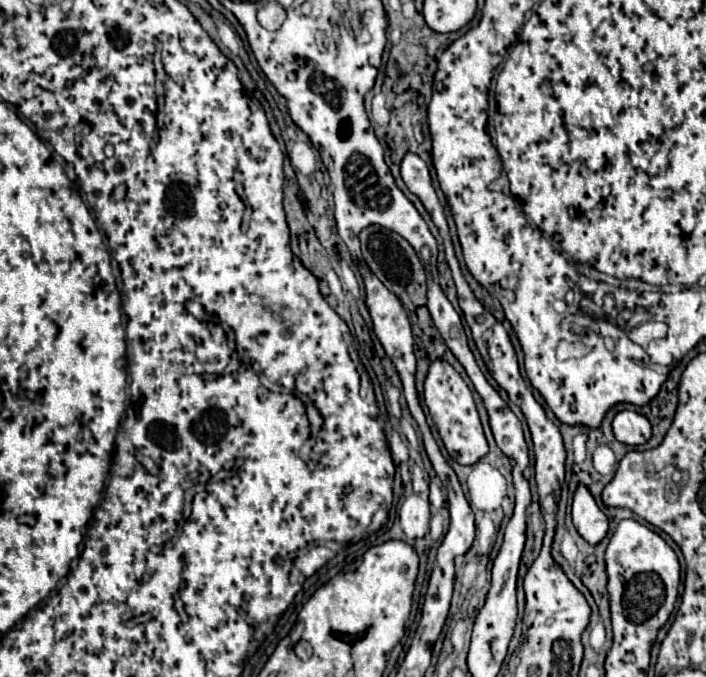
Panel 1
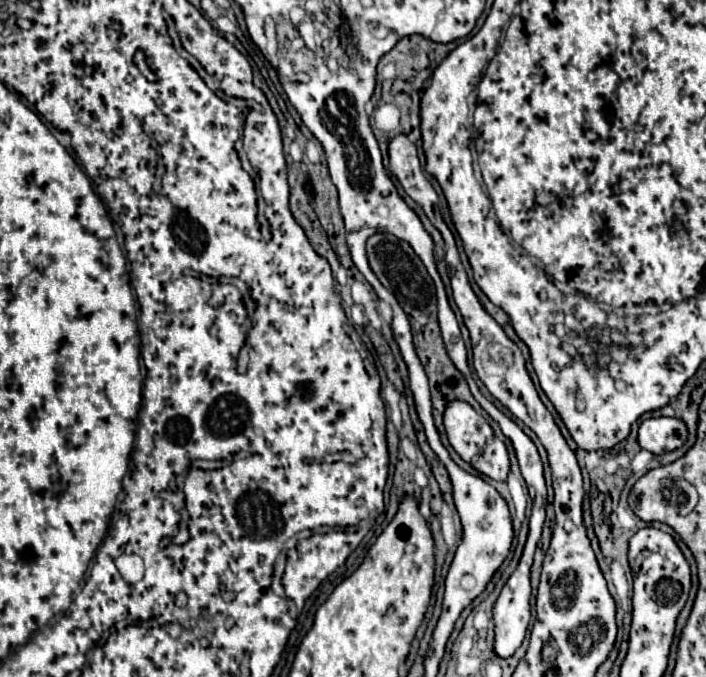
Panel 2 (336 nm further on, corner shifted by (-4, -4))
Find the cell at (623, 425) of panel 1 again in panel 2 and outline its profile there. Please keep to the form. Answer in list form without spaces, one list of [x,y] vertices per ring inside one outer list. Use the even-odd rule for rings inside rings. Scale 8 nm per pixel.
[[[648,418],[640,424],[638,442],[652,454],[664,454],[680,448],[688,440],[688,426],[678,418]]]

